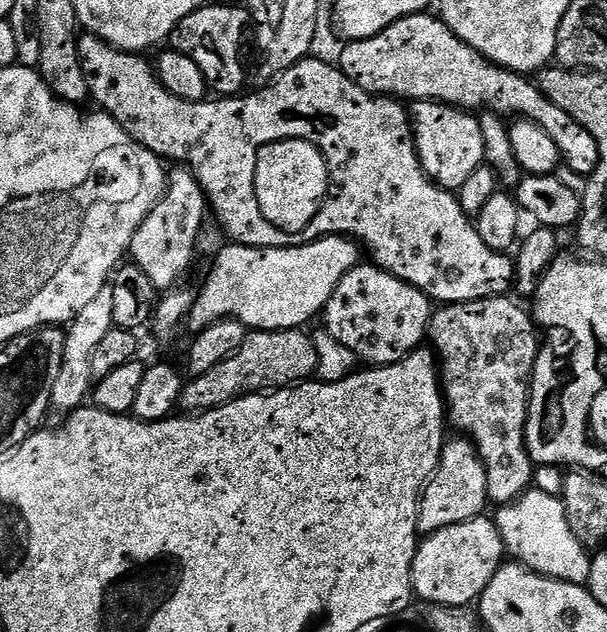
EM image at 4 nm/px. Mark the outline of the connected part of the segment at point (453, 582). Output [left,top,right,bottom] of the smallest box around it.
[412,515,504,608]

